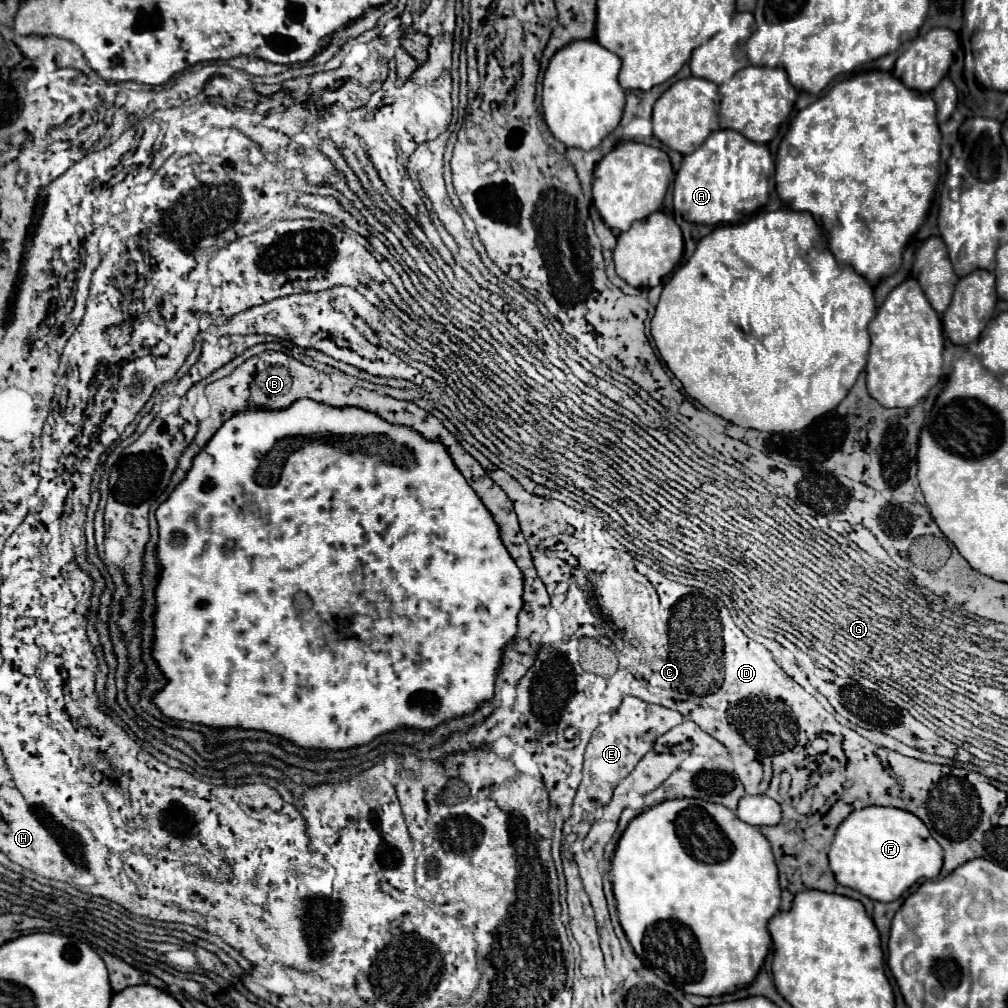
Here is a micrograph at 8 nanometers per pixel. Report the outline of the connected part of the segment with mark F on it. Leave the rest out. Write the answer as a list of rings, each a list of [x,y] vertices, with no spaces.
[[[868,806],[848,814],[830,846],[830,868],[842,886],[878,902],[900,898],[922,878],[936,878],[942,868],[942,848],[918,816],[900,808]]]

